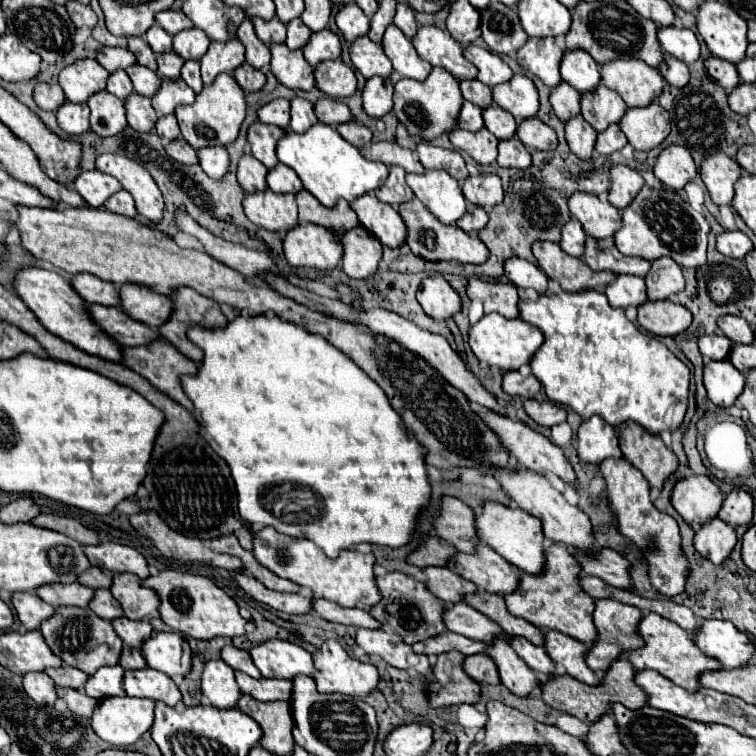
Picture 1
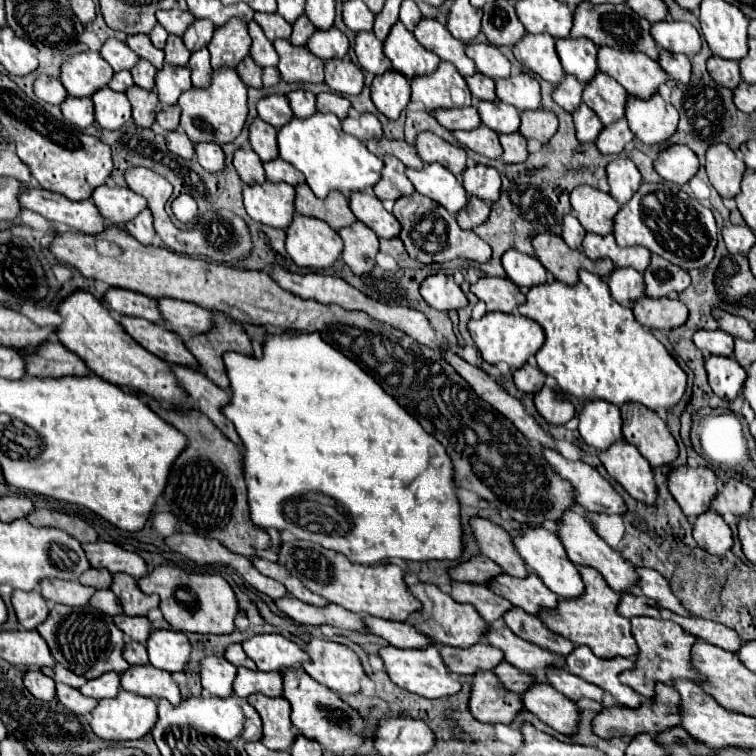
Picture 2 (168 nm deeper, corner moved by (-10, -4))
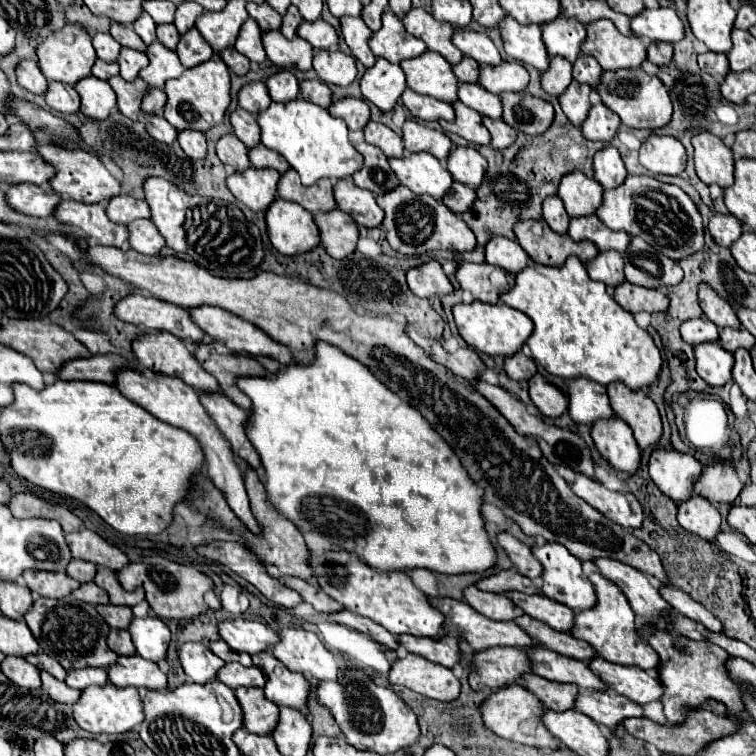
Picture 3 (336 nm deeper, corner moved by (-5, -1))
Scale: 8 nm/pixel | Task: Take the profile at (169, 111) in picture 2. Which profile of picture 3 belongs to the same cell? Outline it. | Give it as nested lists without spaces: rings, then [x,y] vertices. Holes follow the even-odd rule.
[[[149,89],[149,93],[145,95],[145,99],[143,99],[143,103],[141,103],[141,109],[143,109],[143,113],[147,113],[147,115],[161,115],[165,103],[167,103],[165,91]]]

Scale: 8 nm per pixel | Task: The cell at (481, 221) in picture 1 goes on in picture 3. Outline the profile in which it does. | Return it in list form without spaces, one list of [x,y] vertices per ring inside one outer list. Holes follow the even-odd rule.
[[[453,183],[451,189],[447,191],[447,195],[443,197],[443,203],[455,213],[455,215],[463,215],[463,211],[471,209],[471,203],[475,203],[477,193],[475,189],[463,185],[463,183]]]

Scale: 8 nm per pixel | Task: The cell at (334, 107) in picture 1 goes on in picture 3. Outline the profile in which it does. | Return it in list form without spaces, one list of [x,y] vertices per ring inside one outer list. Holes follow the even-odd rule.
[[[301,81],[299,87],[301,87],[301,97],[303,97],[305,101],[317,103],[317,105],[321,105],[323,109],[327,109],[327,107],[333,103],[331,89],[329,89],[325,83],[321,83],[321,81]]]

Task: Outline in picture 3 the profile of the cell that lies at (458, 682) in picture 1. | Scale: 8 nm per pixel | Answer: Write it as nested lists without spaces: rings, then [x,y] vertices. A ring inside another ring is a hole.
[[[521,685],[501,687],[499,691],[493,691],[481,703],[481,715],[483,715],[485,727],[491,729],[493,733],[497,733],[499,737],[511,739],[511,741],[519,741],[519,743],[525,743],[525,745],[537,745],[537,747],[555,749],[559,745],[559,741],[541,723],[541,713],[543,711],[545,709],[543,709],[541,701],[533,693],[529,693],[525,687],[521,687]]]

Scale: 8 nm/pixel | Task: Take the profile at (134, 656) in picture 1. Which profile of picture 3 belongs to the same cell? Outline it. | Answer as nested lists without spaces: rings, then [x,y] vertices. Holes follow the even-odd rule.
[[[113,631],[107,637],[107,643],[111,647],[111,651],[115,651],[117,655],[135,655],[135,647],[133,641],[129,637],[129,631]]]

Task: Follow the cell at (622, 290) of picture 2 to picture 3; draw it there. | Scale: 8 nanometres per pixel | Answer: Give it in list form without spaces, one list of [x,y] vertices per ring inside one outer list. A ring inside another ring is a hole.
[[[617,251],[601,253],[597,259],[593,259],[593,263],[587,263],[587,273],[591,279],[605,283],[609,289],[615,289],[625,283],[623,257]]]

